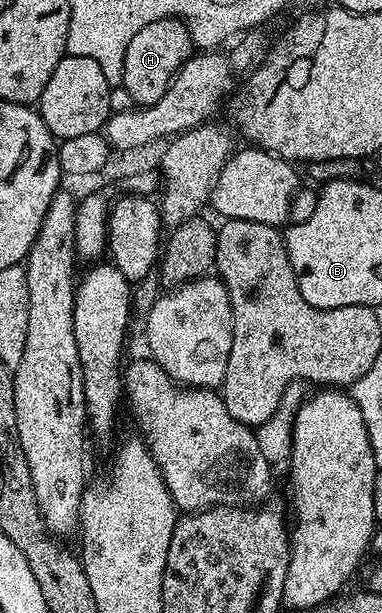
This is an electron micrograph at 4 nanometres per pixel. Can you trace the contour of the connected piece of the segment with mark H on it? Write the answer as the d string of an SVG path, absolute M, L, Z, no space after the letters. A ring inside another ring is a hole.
M168 16L159 22L147 22L147 26L143 26L143 30L139 30L131 42L127 42L120 87L125 88L134 105L157 104L194 52L195 45L184 20Z

